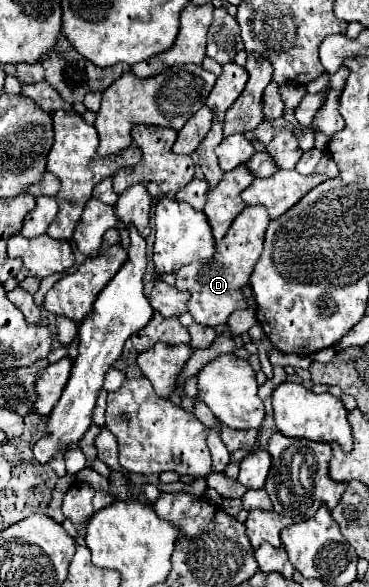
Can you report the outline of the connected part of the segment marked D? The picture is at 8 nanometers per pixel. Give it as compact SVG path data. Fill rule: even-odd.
M246 207L234 219L226 237L220 241L220 253L216 249L214 257L208 263L192 263L176 273L176 289L190 291L192 295L188 301L188 311L196 323L216 327L220 323L226 323L232 311L248 307L246 297L242 295L242 287L248 283L254 265L260 259L268 221L270 217L266 215L266 207Z

